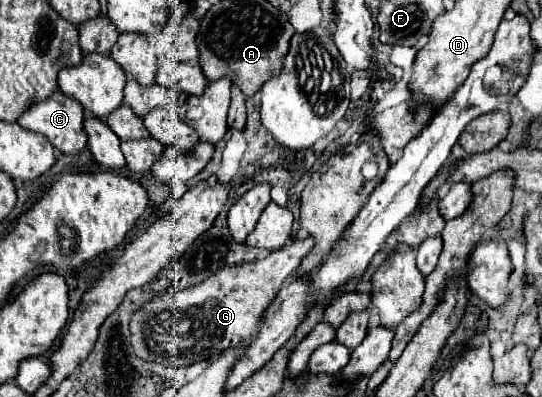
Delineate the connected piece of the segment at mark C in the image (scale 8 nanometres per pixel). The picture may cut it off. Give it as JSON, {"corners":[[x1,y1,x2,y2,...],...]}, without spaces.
{"corners":[[56,90,46,102,30,106,18,124,26,130,44,134,60,152,80,152,88,136,84,132,84,110,72,98]]}

